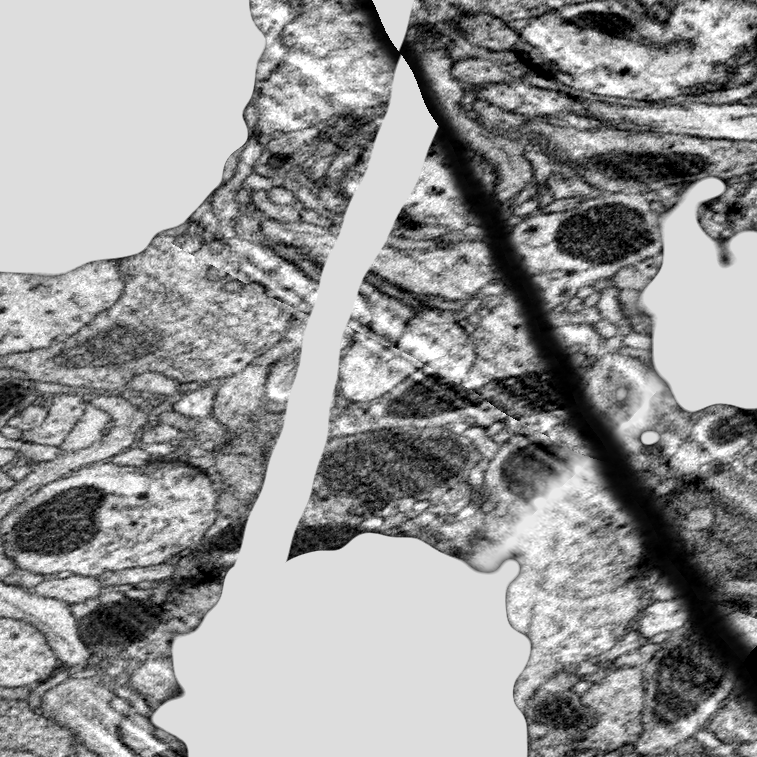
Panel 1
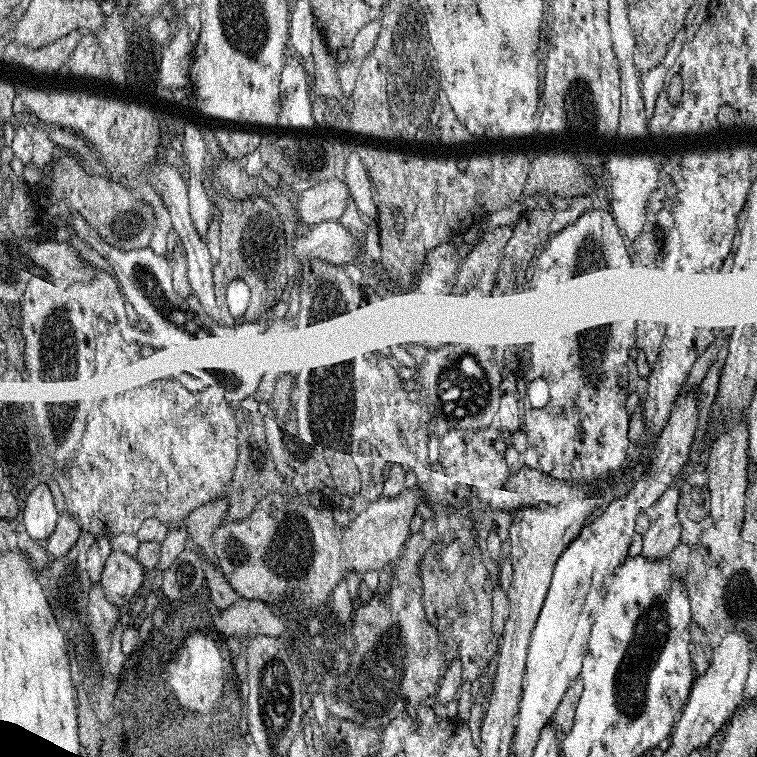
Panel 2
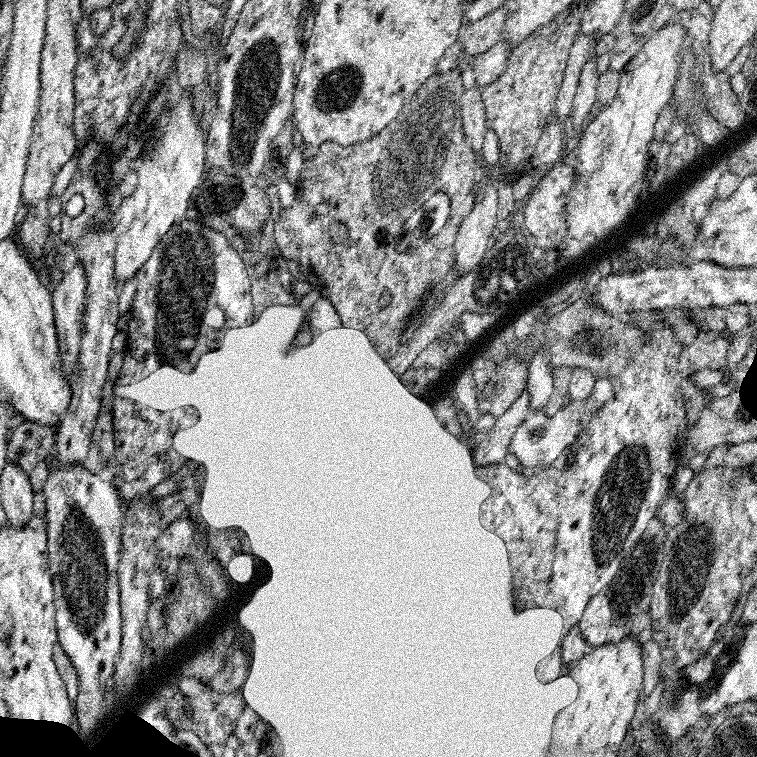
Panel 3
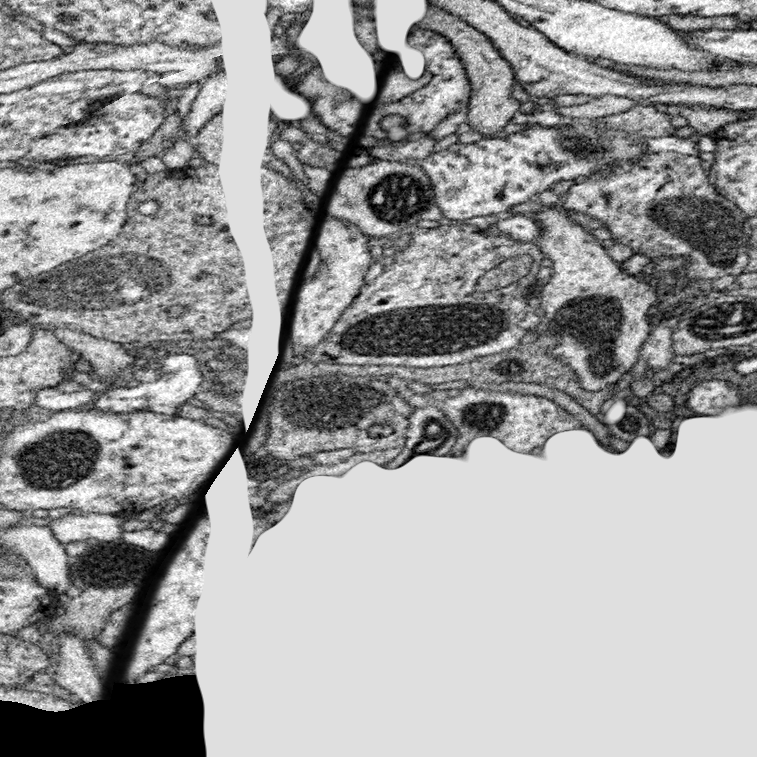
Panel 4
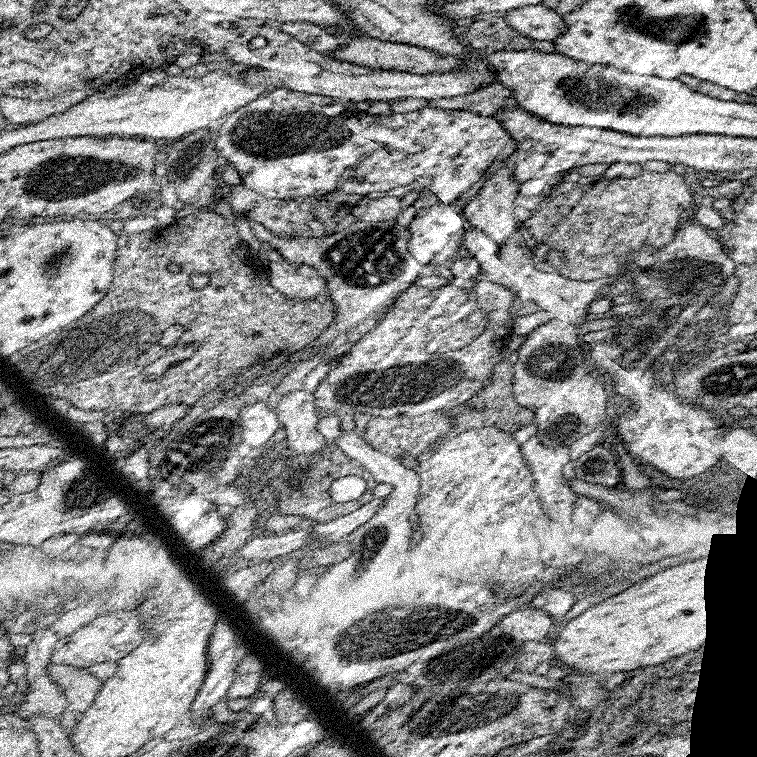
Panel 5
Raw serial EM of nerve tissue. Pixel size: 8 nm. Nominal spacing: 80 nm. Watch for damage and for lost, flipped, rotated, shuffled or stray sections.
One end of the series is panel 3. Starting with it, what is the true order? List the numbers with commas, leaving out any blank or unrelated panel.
3, 5, 2, 4, 1

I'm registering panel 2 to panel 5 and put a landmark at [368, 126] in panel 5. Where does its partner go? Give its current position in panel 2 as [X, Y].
[620, 381]

